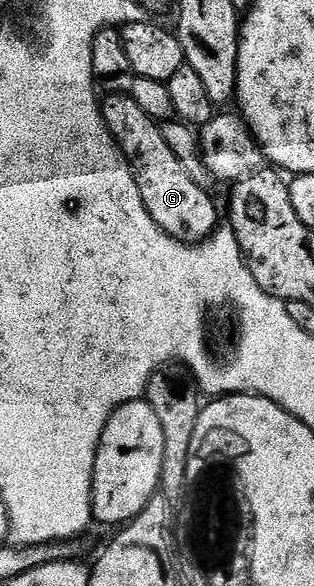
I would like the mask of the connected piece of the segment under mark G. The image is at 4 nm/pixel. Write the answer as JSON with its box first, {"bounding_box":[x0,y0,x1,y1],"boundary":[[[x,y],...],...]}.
{"bounding_box":[101,94,220,246],"boundary":[[[129,94],[104,95],[101,100],[103,121],[115,145],[121,150],[123,157],[135,176],[137,186],[141,190],[141,198],[145,202],[145,210],[153,218],[153,222],[165,234],[183,244],[198,246],[215,235],[220,227],[219,212],[211,201],[211,192],[197,186],[193,178],[189,178],[185,166],[177,162],[173,150],[165,142],[165,134],[160,121],[149,118],[137,102]]]}

